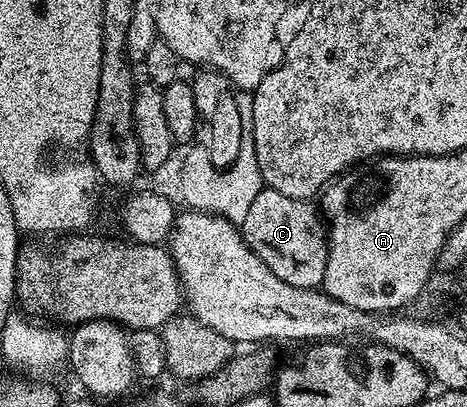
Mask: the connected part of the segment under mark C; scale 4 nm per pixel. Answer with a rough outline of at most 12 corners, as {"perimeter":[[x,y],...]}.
{"perimeter":[[262,186],[239,230],[287,285],[321,287],[327,227]]}

